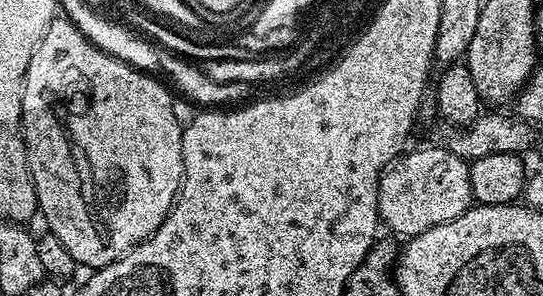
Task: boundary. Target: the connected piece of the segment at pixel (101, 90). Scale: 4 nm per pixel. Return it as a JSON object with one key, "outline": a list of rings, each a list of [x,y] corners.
{"outline":[[[56,18],[49,26],[45,38],[41,38],[41,46],[33,50],[33,58],[29,58],[29,70],[25,74],[23,87],[23,141],[27,147],[27,165],[33,178],[33,186],[39,203],[38,211],[47,219],[46,227],[61,238],[65,250],[73,254],[76,265],[87,267],[87,270],[102,270],[113,262],[133,251],[143,240],[148,240],[161,226],[167,213],[171,211],[175,197],[179,195],[179,187],[183,184],[183,128],[175,117],[175,104],[163,84],[154,80],[155,76],[146,71],[133,68],[125,61],[103,52],[102,48],[92,44],[66,18]]]}

